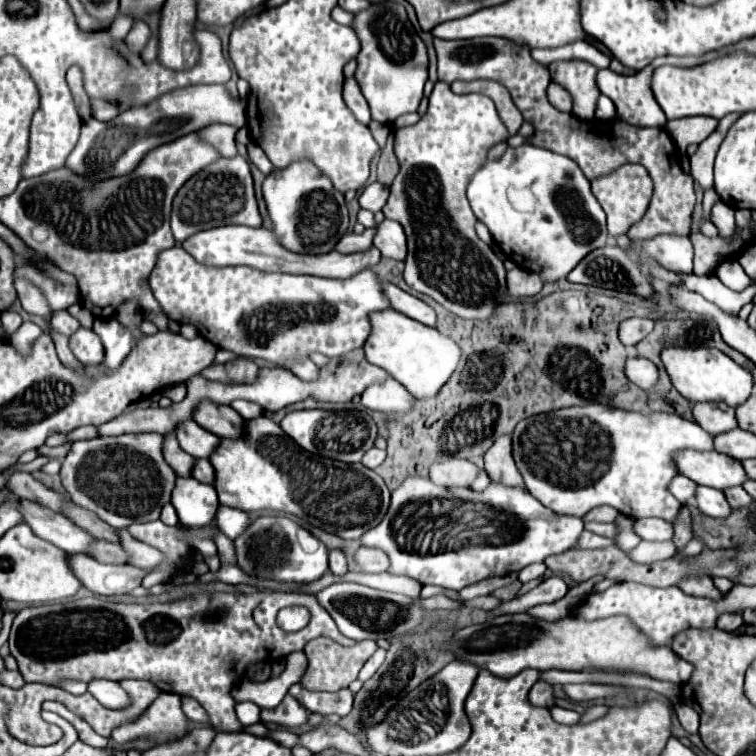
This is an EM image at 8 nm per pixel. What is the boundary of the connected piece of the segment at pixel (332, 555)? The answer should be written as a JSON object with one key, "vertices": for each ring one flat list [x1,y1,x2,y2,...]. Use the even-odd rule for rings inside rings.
{"vertices":[[331,549,329,551,329,569,337,577,343,577,347,573,347,559,345,559,345,553,341,549]]}

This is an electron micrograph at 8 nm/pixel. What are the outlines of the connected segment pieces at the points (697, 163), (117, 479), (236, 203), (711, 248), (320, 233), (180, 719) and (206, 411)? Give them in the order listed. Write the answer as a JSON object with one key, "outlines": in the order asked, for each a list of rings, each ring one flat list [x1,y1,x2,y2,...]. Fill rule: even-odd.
{"outlines":[[[739,113,725,115,725,117,719,121,717,129,715,129,705,141,701,141,699,147,697,147,697,151,689,157,689,161,691,161,691,177,693,177,695,182,699,183,703,189,712,188,714,185,715,153,717,153,721,141,725,139,729,127,735,123,737,117,741,117,741,115,739,115]],[[141,433,141,435,117,435,117,437,95,437,87,441,75,441,61,467,61,481,69,493,69,499,93,513,97,513,111,527,129,527,131,523,145,523,159,519,161,507,171,501,175,487,175,471,163,459,163,435]],[[235,155,231,159,217,159,215,163,207,165,199,173,195,173,175,195,173,199,173,213,171,213,171,229,175,235,175,241,185,241,187,237,221,227,221,225,249,225,249,227,261,227,263,219,257,209,257,199,253,191,253,179,249,171,249,163]],[[747,209,737,211,737,231,735,231,735,237,731,241,725,241,721,237,709,239,703,233,691,235,691,241,695,247,695,269,693,269,693,273,705,275,713,265,721,263,723,259,737,257,741,253,741,249,753,239,749,219,751,219,751,211,747,211]],[[299,159,285,169,273,169,263,181,263,197,273,221,273,231,283,247,295,253,329,253,349,227,343,195,309,159]],[[159,693,151,707,137,719,113,729,111,739,115,743,127,743,137,737,155,737,161,743,179,739,187,733,187,717,181,711,181,699,177,693]],[[199,401,193,419,207,431,217,437,241,437,243,435,243,419,229,405,217,405,213,401]]]}

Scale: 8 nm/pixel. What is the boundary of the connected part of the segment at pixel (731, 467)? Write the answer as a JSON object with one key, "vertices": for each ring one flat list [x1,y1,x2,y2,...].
{"vertices":[[675,451,673,463,677,473,689,477,697,485,707,485,723,491,725,487,741,485,747,475,741,463,729,455,721,455,717,451]]}

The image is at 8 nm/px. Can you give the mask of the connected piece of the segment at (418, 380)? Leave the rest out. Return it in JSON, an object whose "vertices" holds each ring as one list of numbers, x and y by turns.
{"vertices":[[393,309,371,313,369,323,371,323,371,333,363,345,365,359,371,365,385,369,413,397,419,399,419,397,437,395,437,391,443,387,443,383,449,379,449,375,459,363,461,357,459,347,449,337,437,333,435,327,427,327]]}

